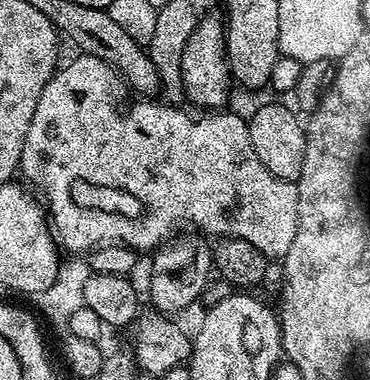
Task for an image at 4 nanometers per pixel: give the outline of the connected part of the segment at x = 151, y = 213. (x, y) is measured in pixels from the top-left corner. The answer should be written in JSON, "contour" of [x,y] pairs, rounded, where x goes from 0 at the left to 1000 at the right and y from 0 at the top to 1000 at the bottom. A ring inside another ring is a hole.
{"contour":[[[219,139],[205,150],[208,155],[189,158],[184,168],[176,163],[114,234],[114,255],[103,255],[103,287],[92,287],[81,339],[59,382],[59,413],[49,442],[51,458],[65,458],[78,471],[73,479],[103,505],[149,626],[176,663],[184,658],[184,666],[238,666],[289,642],[332,642],[370,666],[411,666],[478,613],[516,600],[508,597],[516,587],[530,595],[522,600],[532,611],[562,624],[584,618],[581,624],[654,626],[692,645],[722,676],[765,676],[778,663],[795,634],[795,613],[805,603],[805,497],[792,474],[741,466],[741,455],[730,455],[730,445],[719,445],[719,434],[697,424],[697,403],[686,403],[686,382],[676,382],[662,305],[624,303],[616,287],[500,287],[495,279],[446,279],[432,266],[373,266],[384,271],[346,274],[351,239],[314,179],[265,150]]]}

